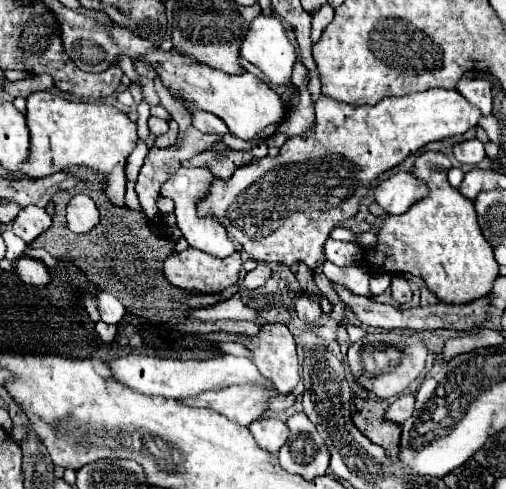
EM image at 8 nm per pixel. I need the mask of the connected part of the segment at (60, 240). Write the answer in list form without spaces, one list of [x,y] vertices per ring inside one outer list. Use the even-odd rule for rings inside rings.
[[[70,168],[66,170],[72,174],[78,184],[70,190],[60,190],[54,194],[54,206],[56,214],[52,216],[52,226],[46,230],[46,234],[40,234],[34,242],[30,242],[30,248],[44,248],[54,258],[76,264],[88,280],[98,288],[114,294],[128,312],[146,318],[150,322],[170,322],[170,320],[186,320],[190,318],[190,308],[184,304],[186,298],[192,296],[208,296],[204,292],[188,292],[178,290],[178,286],[170,284],[164,276],[164,260],[174,252],[174,242],[170,240],[168,228],[162,222],[162,216],[154,216],[152,220],[146,218],[146,214],[130,210],[128,206],[114,206],[108,202],[106,194],[102,192],[102,178],[94,174],[92,170],[82,168]],[[74,194],[88,194],[98,210],[100,210],[100,222],[92,230],[84,234],[76,234],[68,230],[66,224],[66,204]]]

